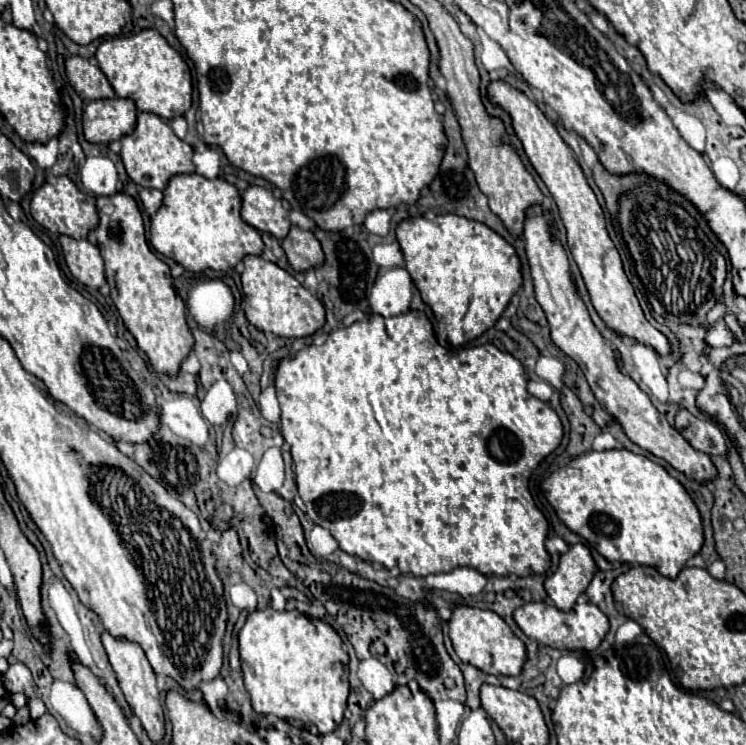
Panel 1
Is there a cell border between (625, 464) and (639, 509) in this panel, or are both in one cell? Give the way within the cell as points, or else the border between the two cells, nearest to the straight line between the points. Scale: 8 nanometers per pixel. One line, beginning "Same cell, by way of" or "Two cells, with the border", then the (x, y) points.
Same cell, by way of (644, 482)

